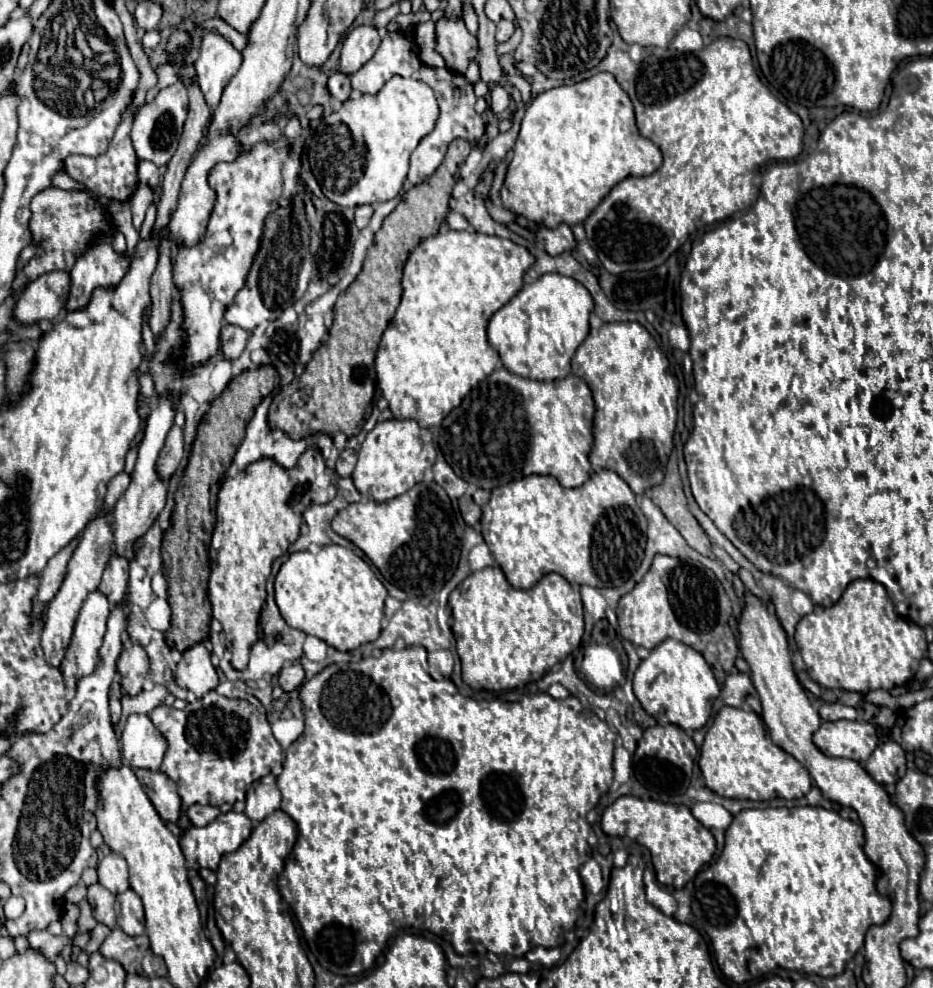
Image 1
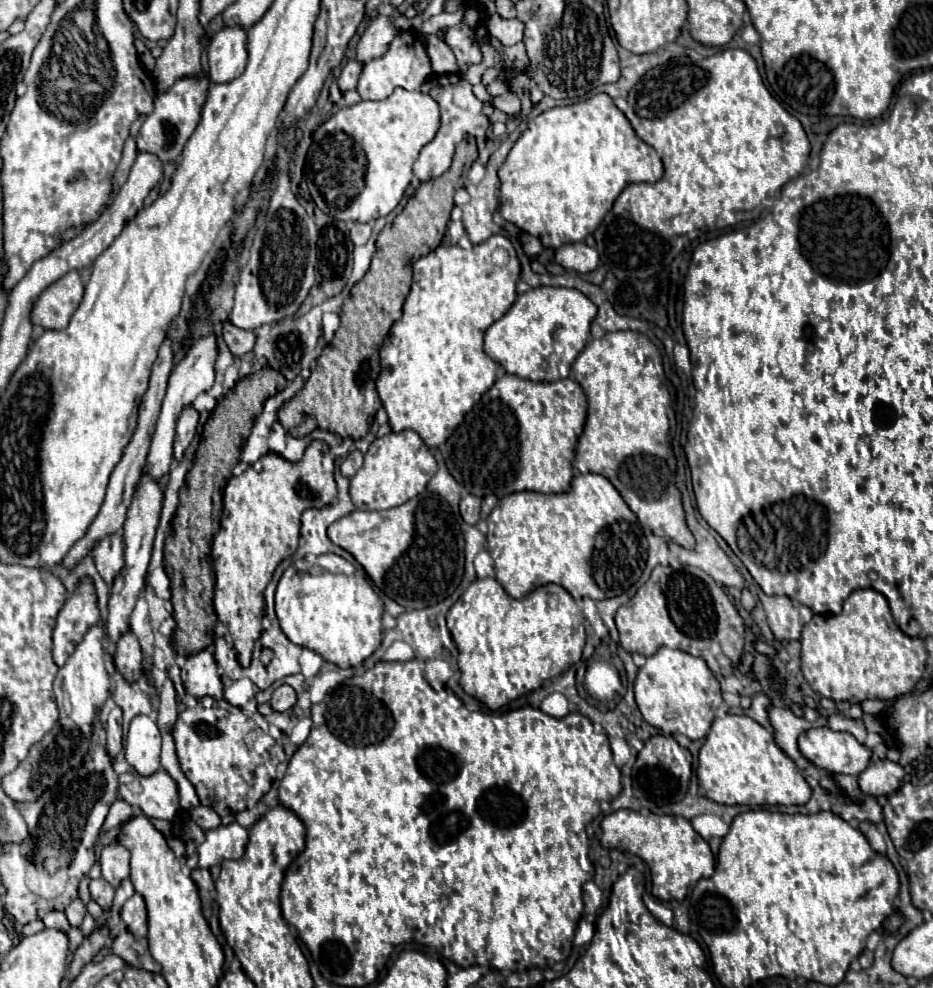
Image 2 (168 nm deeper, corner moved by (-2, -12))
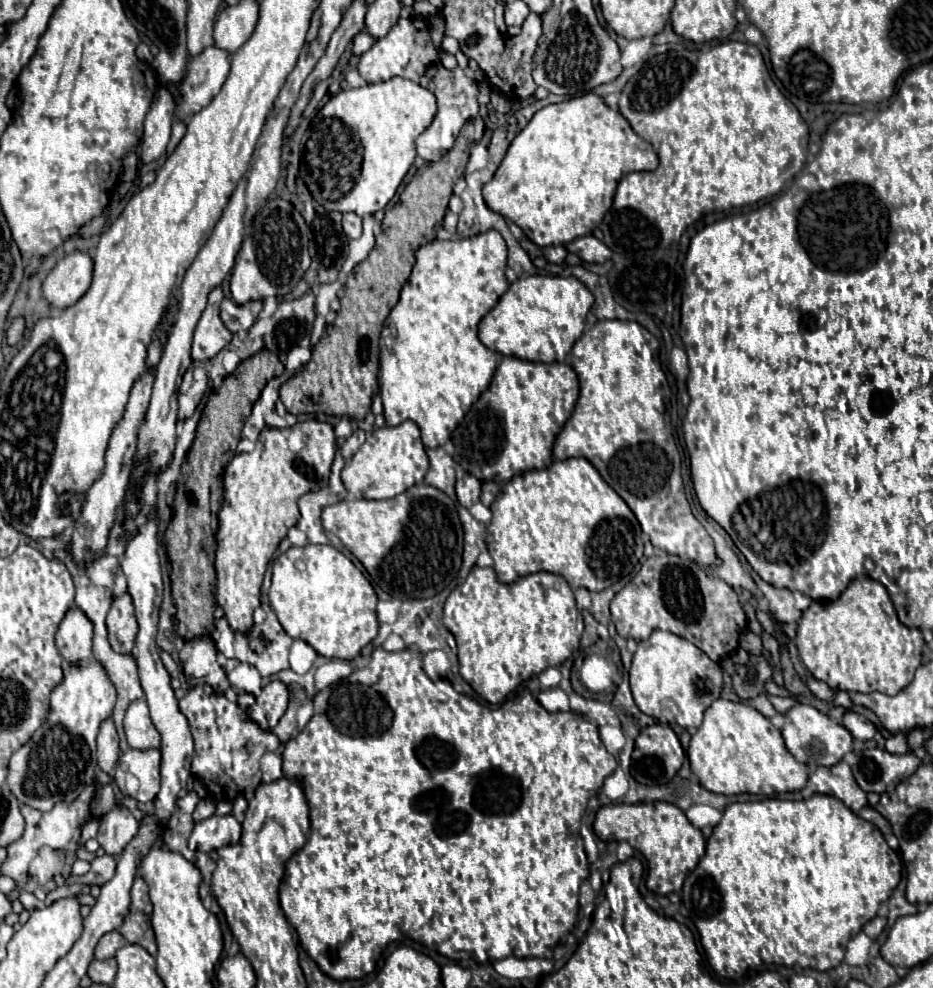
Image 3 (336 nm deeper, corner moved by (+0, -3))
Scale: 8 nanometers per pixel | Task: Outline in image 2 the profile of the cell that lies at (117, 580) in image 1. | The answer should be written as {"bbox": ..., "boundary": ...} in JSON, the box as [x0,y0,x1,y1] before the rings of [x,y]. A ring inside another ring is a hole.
{"bbox":[92,535,124,585],"boundary":[[[110,535],[106,539],[102,539],[94,549],[92,549],[92,557],[96,563],[96,569],[100,573],[100,577],[104,579],[104,583],[112,585],[116,581],[116,575],[120,575],[122,567],[124,567],[124,543],[122,543],[122,535]]]}

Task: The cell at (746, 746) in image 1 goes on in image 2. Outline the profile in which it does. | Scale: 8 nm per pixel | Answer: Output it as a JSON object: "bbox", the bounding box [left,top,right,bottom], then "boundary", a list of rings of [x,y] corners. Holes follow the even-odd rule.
{"bbox":[696,715,812,807],"boundary":[[[722,715],[714,719],[712,729],[706,737],[706,743],[702,745],[698,755],[696,775],[700,785],[706,789],[706,797],[722,805],[750,805],[750,807],[766,805],[766,803],[768,805],[804,805],[812,795],[812,789],[802,777],[800,769],[774,743],[772,733],[746,715]]]}

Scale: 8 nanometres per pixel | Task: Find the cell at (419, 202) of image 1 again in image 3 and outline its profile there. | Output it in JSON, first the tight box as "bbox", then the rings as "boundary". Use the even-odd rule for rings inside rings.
{"bbox":[280,117,485,420],"boundary":[[[481,117],[466,122],[462,128],[466,134],[458,136],[454,148],[438,162],[418,168],[400,194],[400,200],[390,212],[386,212],[382,234],[378,236],[374,250],[348,276],[334,323],[327,327],[326,334],[313,347],[308,364],[286,384],[282,384],[280,400],[290,414],[336,414],[362,420],[370,412],[372,396],[378,392],[380,330],[386,316],[398,302],[400,290],[410,274],[410,268],[402,266],[402,242],[406,240],[412,248],[420,248],[428,240],[436,238],[436,230],[448,208],[448,198],[452,196],[452,188],[466,170],[470,144],[478,142],[485,129]]]}

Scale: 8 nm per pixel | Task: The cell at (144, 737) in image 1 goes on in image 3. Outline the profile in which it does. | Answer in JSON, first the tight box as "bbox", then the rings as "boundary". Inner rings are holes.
{"bbox":[124,698,160,750],"boundary":[[[142,698],[134,700],[130,708],[126,710],[124,730],[126,730],[128,744],[132,748],[138,748],[138,750],[160,748],[160,734],[154,728],[150,714],[148,714],[148,704]]]}

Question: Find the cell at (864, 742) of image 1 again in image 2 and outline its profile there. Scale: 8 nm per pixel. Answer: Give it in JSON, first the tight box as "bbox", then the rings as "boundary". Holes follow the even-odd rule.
{"bbox":[798,727,872,775],"boundary":[[[830,727],[806,731],[798,739],[798,747],[808,761],[830,773],[860,775],[872,759],[872,751],[858,743],[854,735],[838,733]]]}

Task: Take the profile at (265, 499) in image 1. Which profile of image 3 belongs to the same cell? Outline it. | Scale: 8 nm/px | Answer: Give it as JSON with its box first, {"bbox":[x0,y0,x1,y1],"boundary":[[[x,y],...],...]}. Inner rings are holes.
{"bbox":[216,420,336,632],"boundary":[[[308,420],[298,422],[292,428],[264,428],[256,440],[256,450],[250,454],[236,454],[224,470],[224,504],[218,514],[220,526],[216,532],[216,602],[224,608],[226,618],[236,632],[250,632],[252,628],[252,612],[260,606],[260,586],[262,576],[270,558],[274,556],[280,540],[286,538],[288,528],[296,526],[300,512],[298,512],[298,498],[306,492],[320,490],[328,484],[330,466],[336,454],[336,436],[334,428],[328,422]]]}

